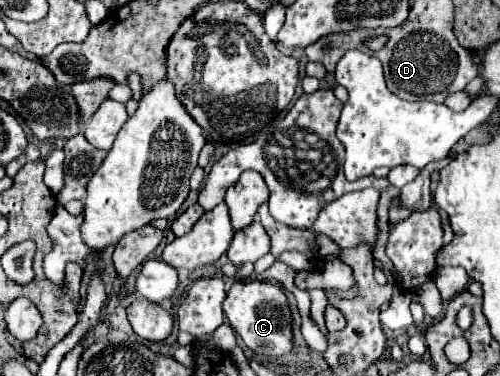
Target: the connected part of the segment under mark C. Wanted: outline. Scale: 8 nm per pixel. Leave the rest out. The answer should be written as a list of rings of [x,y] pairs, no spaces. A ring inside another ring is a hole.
[[[236,280],[232,288],[226,292],[222,302],[224,316],[228,318],[230,326],[238,332],[244,344],[264,356],[282,356],[292,348],[292,332],[290,332],[290,310],[282,288],[268,280],[250,280],[242,282]]]

